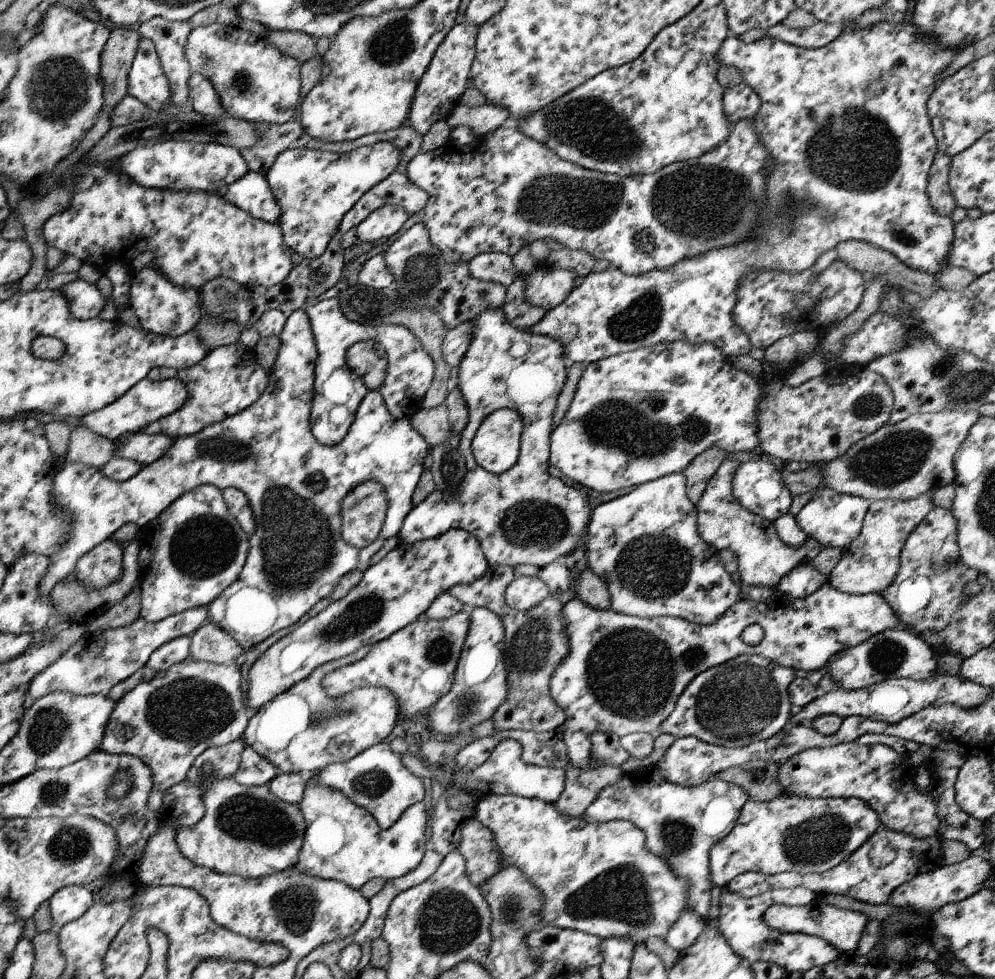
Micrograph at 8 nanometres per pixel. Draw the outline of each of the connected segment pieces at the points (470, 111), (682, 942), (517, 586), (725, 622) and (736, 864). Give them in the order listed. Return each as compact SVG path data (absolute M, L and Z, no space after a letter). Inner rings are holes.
M462 103L447 118L450 128L468 125L476 136L495 131L506 118L511 117L508 109L486 104L478 108L465 107Z
M684 911L666 935L665 941L680 953L691 947L696 939L705 931L707 920L701 914L694 911Z
M514 576L505 590L506 604L517 611L527 611L540 604L549 594L549 588L538 577Z
M824 583L822 587L815 590L808 596L793 599L792 596L784 595L779 590L771 594L771 598L768 598L765 602L742 600L733 604L722 617L717 619L714 624L711 625L697 625L690 621L684 620L680 617L671 617L664 615L661 617L654 617L645 619L644 617L637 617L636 615L627 615L624 613L614 612L611 608L597 609L589 604L586 604L578 597L574 597L564 605L563 624L568 624L568 628L572 628L572 656L568 656L568 664L564 664L564 668L560 668L560 672L556 672L556 680L552 680L552 696L556 696L556 700L560 700L559 707L563 708L566 714L566 722L560 728L563 732L563 741L567 748L567 754L570 754L567 760L572 760L571 764L576 767L584 767L584 752L578 752L574 750L574 732L584 732L586 736L591 736L595 732L614 733L621 739L630 733L650 733L658 729L664 722L666 722L668 715L675 710L676 701L678 697L684 692L689 682L692 682L693 678L696 678L701 672L708 670L709 668L718 666L719 664L728 662L733 658L740 655L760 655L764 658L771 660L773 663L779 664L786 668L793 668L797 673L801 675L808 675L810 670L810 676L812 677L812 670L822 670L827 668L829 660L838 653L845 651L846 649L858 646L865 640L868 640L871 636L878 634L879 632L900 626L899 618L893 611L893 608L886 602L881 593L868 593L865 595L845 593L836 590L829 583ZM758 623L763 625L765 629L765 637L762 642L759 642L756 646L750 646L744 644L741 639L742 631L751 624Z
M782 793L769 801L749 798L741 808L734 828L723 839L718 840L709 852L711 882L724 888L735 876L750 871L765 875L823 873L856 852L878 830L880 824L877 812L867 802L856 797L815 799Z

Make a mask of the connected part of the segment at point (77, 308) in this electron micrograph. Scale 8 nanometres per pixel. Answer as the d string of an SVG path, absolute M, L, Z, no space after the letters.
M82 279L70 283L64 280L58 287L70 301L71 311L78 320L95 319L102 312L106 302L110 301L102 296L96 284Z

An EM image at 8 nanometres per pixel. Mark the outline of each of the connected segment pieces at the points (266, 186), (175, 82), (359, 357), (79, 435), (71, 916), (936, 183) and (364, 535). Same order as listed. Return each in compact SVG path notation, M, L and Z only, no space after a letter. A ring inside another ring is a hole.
M249 170L242 179L219 188L215 195L224 197L253 217L280 224L282 209L279 208L268 180L260 173Z
M154 17L142 23L138 32L142 38L150 39L158 50L159 59L162 61L163 71L170 81L173 90L172 109L178 110L190 96L191 65L187 59L187 39L194 30L189 21L169 21L165 17Z
M361 340L347 350L347 363L362 378L368 391L378 391L384 384L387 349L378 341Z
M81 425L71 432L64 461L98 468L108 462L114 452L113 441Z
M70 885L61 888L48 901L53 923L62 928L90 910L96 899L89 887Z
M938 151L926 176L926 192L935 213L941 217L950 217L956 203L948 186L950 158Z
M378 479L356 486L342 502L342 538L363 549L378 538L386 521L389 501L387 489Z

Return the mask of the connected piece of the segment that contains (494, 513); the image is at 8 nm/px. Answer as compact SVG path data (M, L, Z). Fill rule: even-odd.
M502 307L488 309L472 322L473 339L460 361L458 371L458 387L461 388L469 410L469 419L461 432L458 446L460 454L465 458L467 472L452 495L436 491L415 505L412 512L404 518L398 538L400 541L420 543L451 529L464 529L478 538L490 567L508 565L512 570L516 566L524 565L544 567L576 548L587 532L592 515L587 496L576 488L570 490L570 486L566 486L560 478L552 478L548 474L548 456L551 456L550 432L553 431L556 402L567 382L570 362L566 360L566 349L562 342L517 329L507 321ZM501 408L518 411L525 427L521 434L517 461L504 473L496 474L482 468L475 461L471 444L483 420L491 412Z

